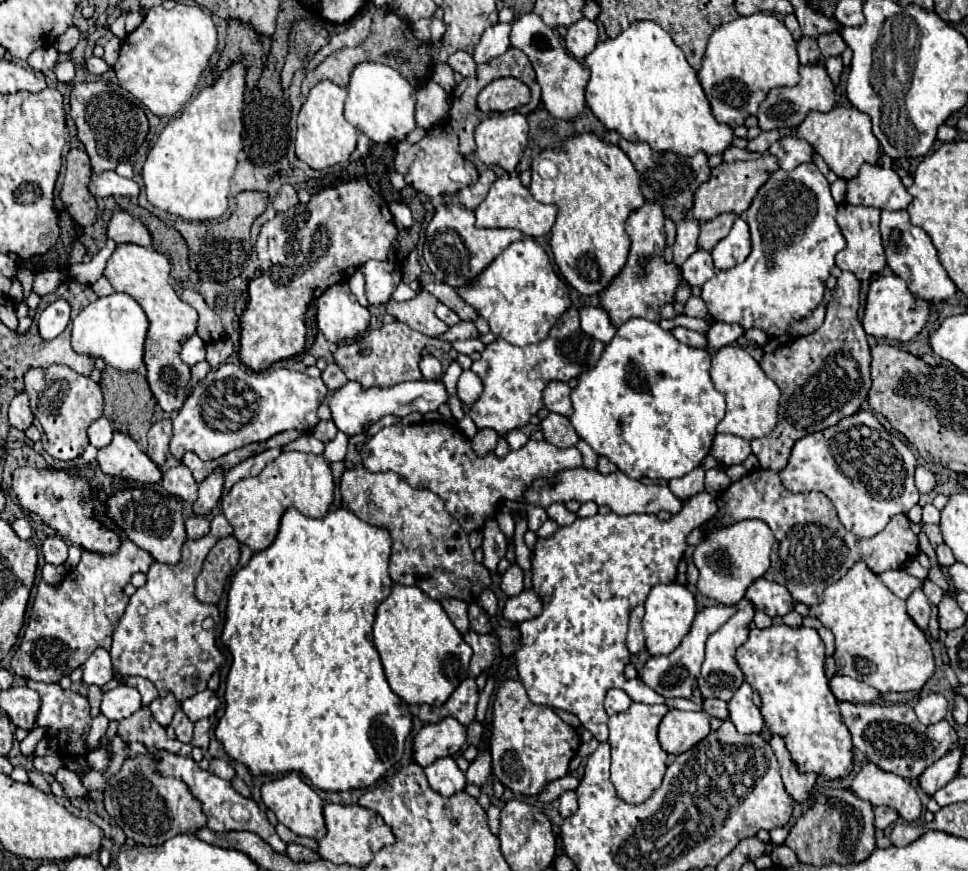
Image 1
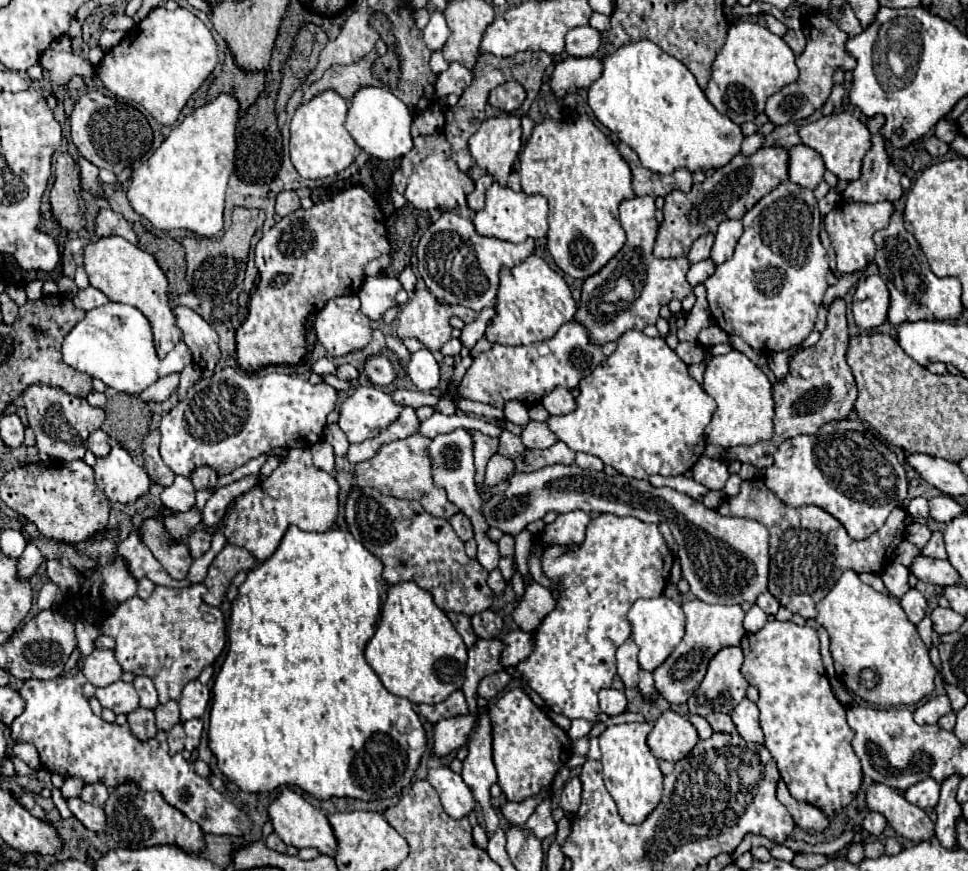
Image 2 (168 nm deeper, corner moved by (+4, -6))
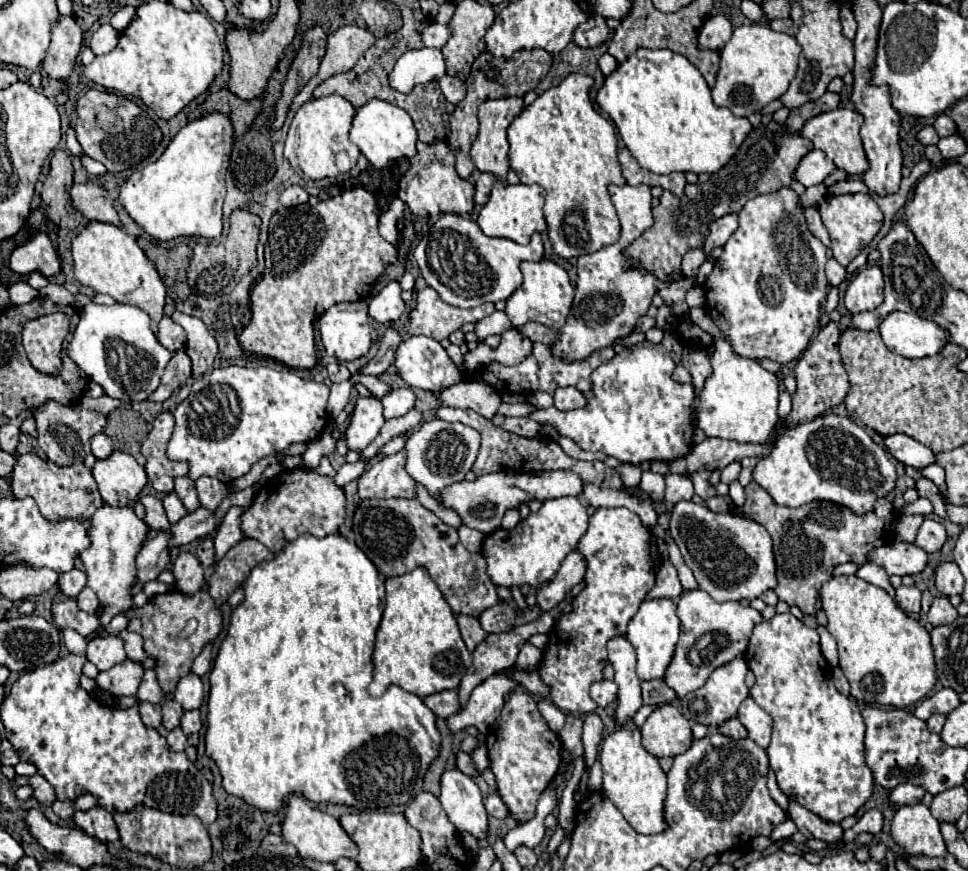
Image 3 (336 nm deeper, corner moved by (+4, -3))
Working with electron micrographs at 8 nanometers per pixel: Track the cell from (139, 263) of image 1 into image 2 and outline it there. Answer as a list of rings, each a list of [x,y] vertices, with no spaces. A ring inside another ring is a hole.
[[[107,236],[107,238],[99,238],[91,242],[89,246],[85,246],[83,268],[89,276],[89,284],[101,290],[111,302],[131,304],[145,314],[145,318],[153,326],[155,348],[157,348],[159,358],[163,358],[167,352],[173,350],[173,346],[181,340],[181,332],[169,308],[167,278],[151,254],[143,252],[141,248],[137,248],[135,244],[127,242],[121,236]]]

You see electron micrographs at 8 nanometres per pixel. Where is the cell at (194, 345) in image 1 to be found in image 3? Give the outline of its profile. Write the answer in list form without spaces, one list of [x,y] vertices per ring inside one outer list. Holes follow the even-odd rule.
[[[127,303],[85,305],[81,309],[81,321],[73,331],[73,339],[67,345],[67,355],[103,387],[105,395],[121,401],[147,399],[157,389],[161,373],[173,357],[173,353],[153,335],[149,315]]]

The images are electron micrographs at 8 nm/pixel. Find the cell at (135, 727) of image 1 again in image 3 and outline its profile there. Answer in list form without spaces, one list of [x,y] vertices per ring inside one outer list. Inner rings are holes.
[[[139,703],[139,715],[147,727],[159,727],[161,725],[161,707],[159,705]]]

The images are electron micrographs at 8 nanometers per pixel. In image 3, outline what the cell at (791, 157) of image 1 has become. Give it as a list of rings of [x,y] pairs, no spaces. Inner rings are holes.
[[[811,149],[799,163],[797,171],[795,171],[795,179],[805,185],[805,187],[813,187],[813,185],[819,185],[823,183],[823,179],[835,171],[835,163],[823,153],[823,151],[817,151],[817,149]]]

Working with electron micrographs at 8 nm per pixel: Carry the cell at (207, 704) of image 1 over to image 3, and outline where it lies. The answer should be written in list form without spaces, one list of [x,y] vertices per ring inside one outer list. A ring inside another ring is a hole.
[[[189,673],[187,677],[183,677],[173,693],[175,701],[181,703],[181,707],[185,711],[191,711],[191,709],[199,709],[199,705],[203,703],[203,683],[201,679],[195,675],[195,673]]]

